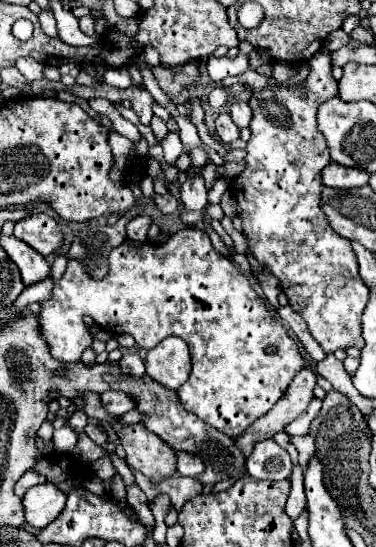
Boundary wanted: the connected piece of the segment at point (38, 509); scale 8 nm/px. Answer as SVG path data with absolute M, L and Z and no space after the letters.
M44 483L28 489L22 505L26 521L36 529L44 529L62 513L66 505L66 495L54 483Z

